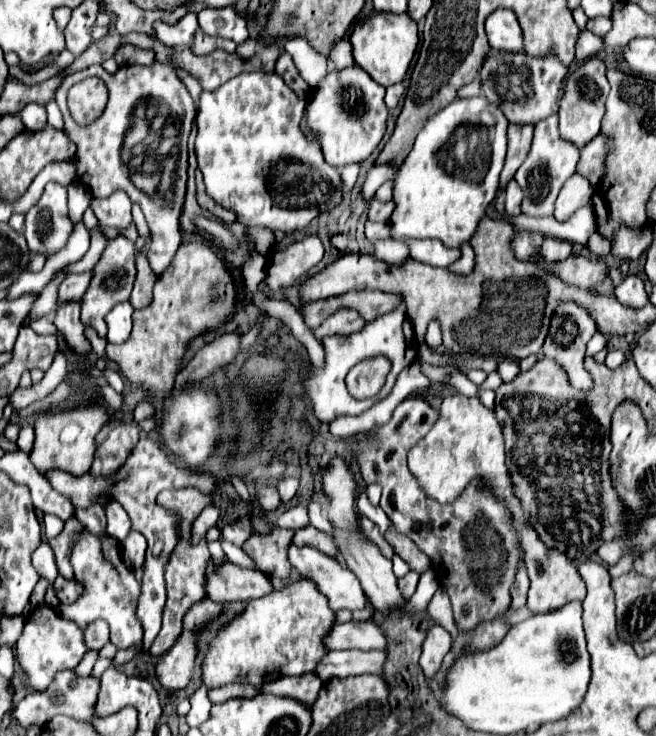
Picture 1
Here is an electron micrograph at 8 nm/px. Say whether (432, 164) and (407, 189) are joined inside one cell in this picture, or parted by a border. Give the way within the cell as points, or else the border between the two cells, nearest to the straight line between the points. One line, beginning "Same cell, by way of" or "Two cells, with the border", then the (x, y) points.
Same cell, by way of (425, 175)

